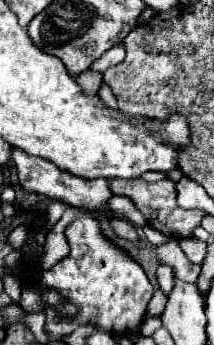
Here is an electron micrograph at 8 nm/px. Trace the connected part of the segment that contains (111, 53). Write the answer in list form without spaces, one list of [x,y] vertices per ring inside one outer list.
[[[119,42],[119,46],[113,46],[111,50],[107,50],[107,54],[103,54],[99,60],[95,60],[89,70],[95,70],[95,72],[105,72],[107,68],[119,64],[126,56],[125,48],[123,48],[123,42]]]

